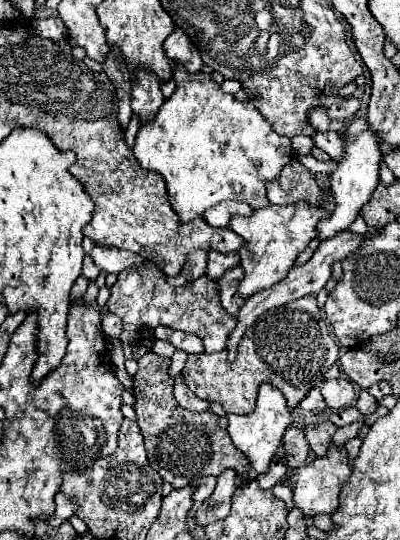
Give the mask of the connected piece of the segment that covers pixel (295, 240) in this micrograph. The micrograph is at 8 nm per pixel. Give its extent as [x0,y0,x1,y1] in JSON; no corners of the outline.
[230,199,330,297]

